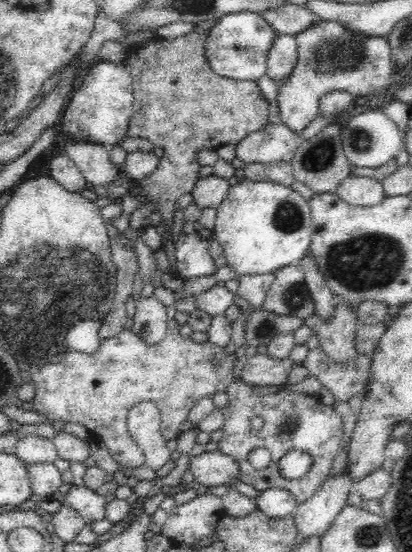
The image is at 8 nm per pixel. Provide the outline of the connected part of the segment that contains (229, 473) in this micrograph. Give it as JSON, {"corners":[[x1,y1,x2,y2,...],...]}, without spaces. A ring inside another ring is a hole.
{"corners":[[215,446,197,456,190,456,189,470,195,481,206,486,226,485,239,482,237,460,221,453]]}

